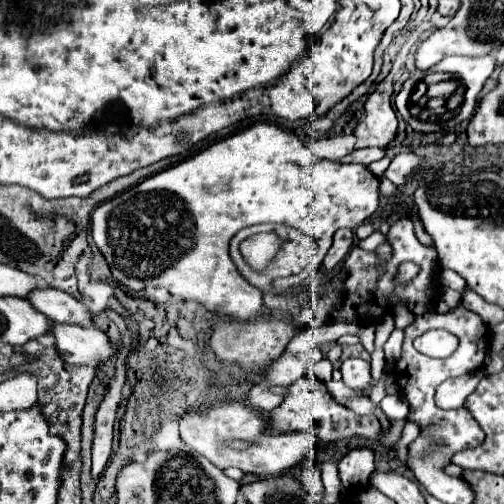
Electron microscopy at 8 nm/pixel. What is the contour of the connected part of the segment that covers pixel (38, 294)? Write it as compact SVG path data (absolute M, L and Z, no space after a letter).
M44 288L34 290L28 300L36 310L46 314L50 320L58 324L78 324L78 326L92 326L92 312L74 296L56 290Z

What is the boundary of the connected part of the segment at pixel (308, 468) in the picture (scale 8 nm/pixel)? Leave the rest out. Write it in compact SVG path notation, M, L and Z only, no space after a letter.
M304 464L299 480L302 486L306 486L306 492L310 492L310 496L320 496L324 492L322 478L320 478L320 468L315 464Z

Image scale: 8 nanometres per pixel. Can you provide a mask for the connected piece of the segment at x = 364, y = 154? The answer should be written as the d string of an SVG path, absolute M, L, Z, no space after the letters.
M366 148L366 150L354 150L352 154L344 156L342 162L354 162L354 164L364 164L370 166L374 160L380 160L386 156L384 148Z

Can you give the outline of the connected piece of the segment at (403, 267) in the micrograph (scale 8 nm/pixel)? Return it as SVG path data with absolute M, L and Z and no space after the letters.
M404 262L399 266L398 274L396 275L396 282L406 284L408 280L412 280L418 274L418 266L414 263Z

